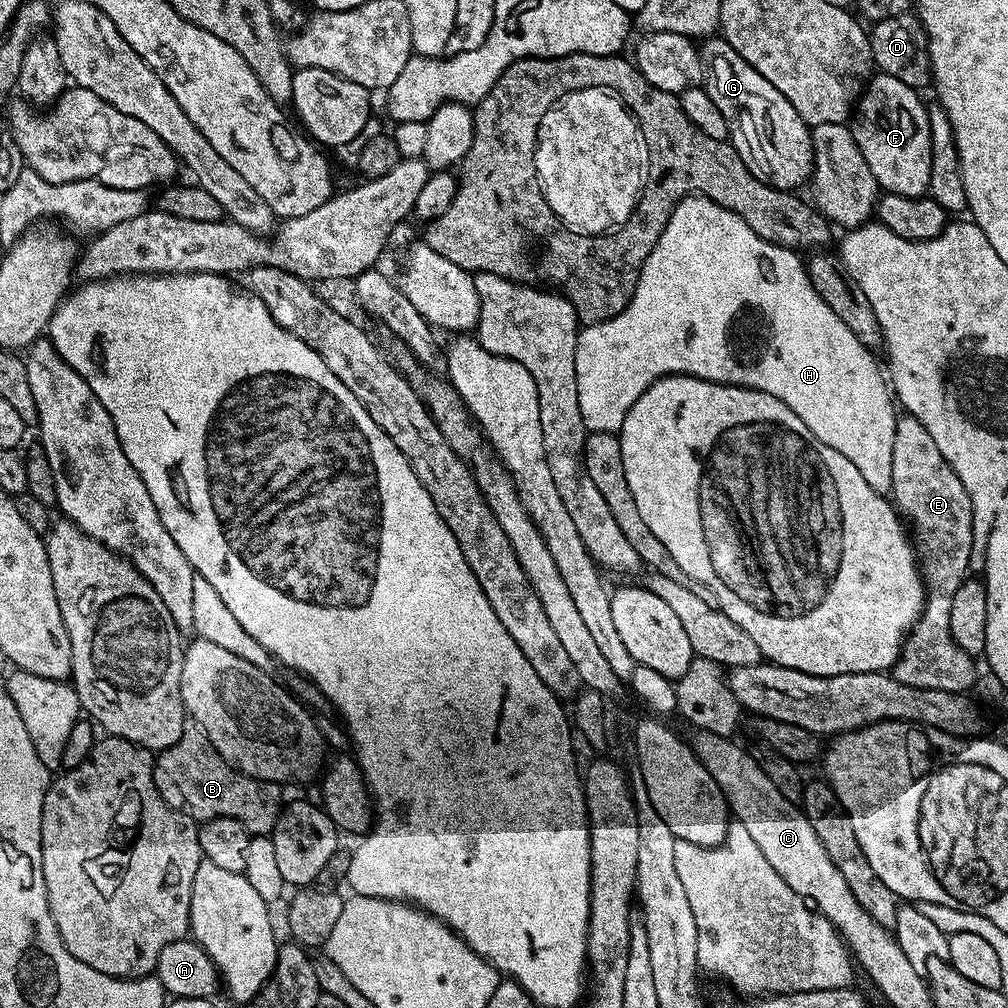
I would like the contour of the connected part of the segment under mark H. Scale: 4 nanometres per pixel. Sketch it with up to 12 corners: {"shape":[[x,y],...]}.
{"shape":[[705,196],[576,333],[584,425],[655,380],[786,402],[874,490],[885,369],[805,261]]}

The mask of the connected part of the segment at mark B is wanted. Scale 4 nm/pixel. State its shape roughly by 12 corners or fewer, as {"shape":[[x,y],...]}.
{"shape":[[195,720],[159,753],[193,820],[269,835],[281,785],[237,772]]}

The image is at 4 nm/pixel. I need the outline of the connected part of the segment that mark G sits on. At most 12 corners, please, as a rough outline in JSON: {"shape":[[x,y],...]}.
{"shape":[[723,38],[699,45],[702,87],[750,174],[812,175],[812,128]]}

